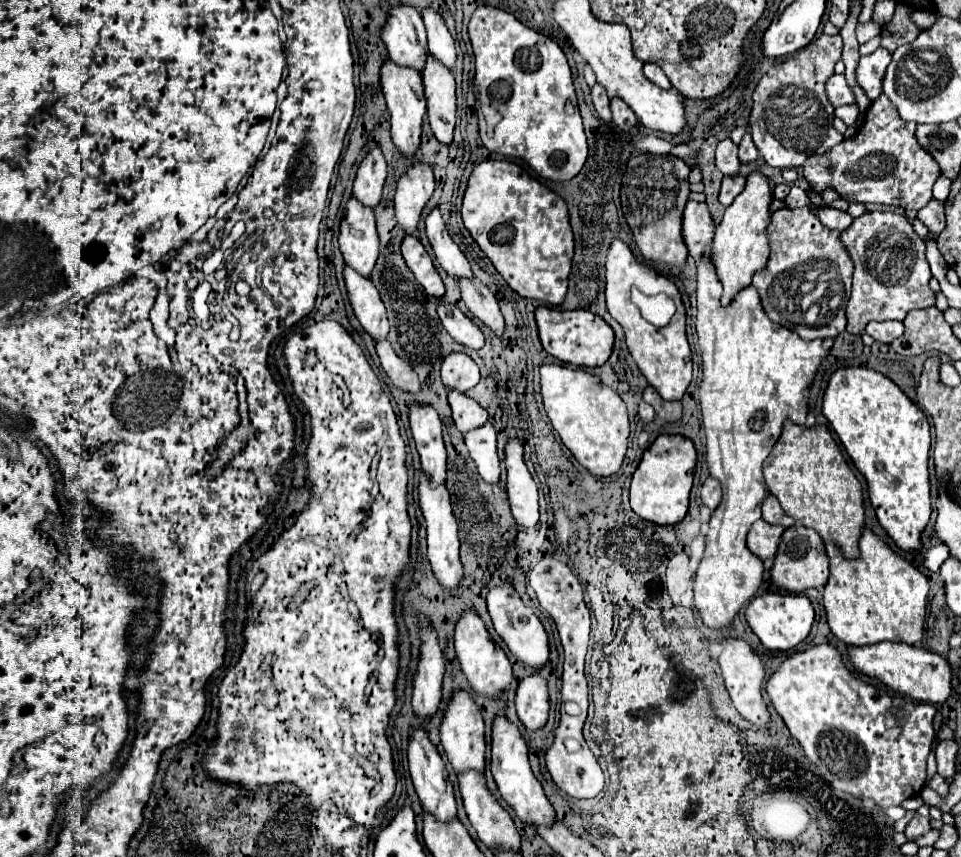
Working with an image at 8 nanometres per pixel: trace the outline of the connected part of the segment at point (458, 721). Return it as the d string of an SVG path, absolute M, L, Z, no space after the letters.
M462 690L454 692L454 696L444 712L444 720L440 726L440 740L442 740L444 752L456 774L464 774L470 770L484 774L484 752L486 752L484 722L482 722L482 714L480 714L478 706L474 704L474 700L470 698L468 692L462 692Z

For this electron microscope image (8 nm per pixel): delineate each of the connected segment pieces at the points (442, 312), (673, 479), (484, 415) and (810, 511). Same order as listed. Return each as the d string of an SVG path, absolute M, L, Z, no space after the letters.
M440 302L438 316L440 316L442 326L446 328L446 332L458 344L462 344L470 350L480 350L484 346L484 334L480 332L480 328L466 314L462 314L458 308Z
M658 436L652 446L644 452L630 486L630 506L632 510L654 524L672 526L684 520L688 512L688 496L692 488L696 468L696 448L694 442L686 436Z
M448 392L448 402L452 406L454 424L462 434L482 428L488 422L488 412L478 402L468 398L466 394Z
M786 422L780 440L776 442L772 454L764 462L764 478L768 484L768 490L780 500L786 514L790 514L796 524L804 524L808 528L814 528L824 540L832 540L842 554L848 560L858 558L858 540L862 536L864 528L864 498L862 498L862 484L858 482L856 474L848 466L848 462L842 458L840 446L832 438L830 430L826 426L816 428L804 428L796 426L792 422Z

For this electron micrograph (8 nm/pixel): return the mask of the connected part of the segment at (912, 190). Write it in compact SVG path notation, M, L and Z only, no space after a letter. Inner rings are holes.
M882 94L878 100L874 100L870 104L870 108L866 112L866 120L862 124L862 130L854 138L848 138L842 144L834 146L834 150L830 150L830 154L814 156L814 158L806 160L804 176L810 182L810 190L814 190L818 194L824 188L834 188L846 200L852 200L852 202L862 202L862 204L876 202L876 204L886 204L886 206L900 206L904 210L910 210L910 208L920 210L932 198L932 186L934 186L936 178L940 176L940 168L938 168L938 162L920 146L920 142L916 138L916 124L902 122L902 118L898 118L898 112L894 110L894 106L890 106L890 100Z

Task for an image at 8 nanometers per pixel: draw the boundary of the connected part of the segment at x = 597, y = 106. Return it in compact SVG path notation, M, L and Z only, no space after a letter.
M596 82L592 88L590 88L590 96L592 96L592 104L594 104L594 110L598 112L598 116L604 120L604 122L610 122L612 120L612 114L610 114L610 98L606 94L606 90Z

